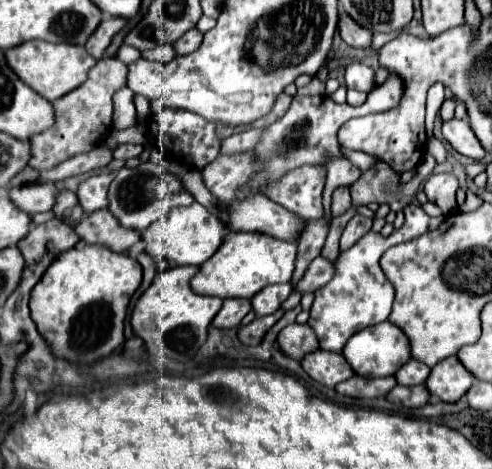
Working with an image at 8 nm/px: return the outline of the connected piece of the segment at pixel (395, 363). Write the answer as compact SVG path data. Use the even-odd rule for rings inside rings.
M381 322L381 324L369 326L367 330L353 334L353 338L343 348L343 356L349 362L349 366L353 368L353 372L363 378L393 376L411 358L407 336L391 322Z

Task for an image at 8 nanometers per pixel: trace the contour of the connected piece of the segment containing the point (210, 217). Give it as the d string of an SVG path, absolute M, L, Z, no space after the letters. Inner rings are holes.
M195 202L191 206L171 210L167 220L159 220L159 222L151 224L141 234L141 238L145 242L145 252L155 258L175 262L179 266L185 266L185 264L201 266L205 260L209 260L217 252L217 248L223 242L225 230L227 228L223 226L223 222L219 222L215 212L211 212L209 208Z

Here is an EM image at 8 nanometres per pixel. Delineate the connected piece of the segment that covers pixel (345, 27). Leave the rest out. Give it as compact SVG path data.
M345 12L339 18L339 34L353 48L371 48L371 32L363 30L355 20L351 20Z

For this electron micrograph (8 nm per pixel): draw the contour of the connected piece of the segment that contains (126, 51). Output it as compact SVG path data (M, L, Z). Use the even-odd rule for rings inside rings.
M123 44L123 46L117 50L117 54L115 54L115 58L119 58L119 60L125 62L125 64L133 62L133 60L139 58L139 56L141 56L141 52L137 52L133 46L127 46L127 44Z

